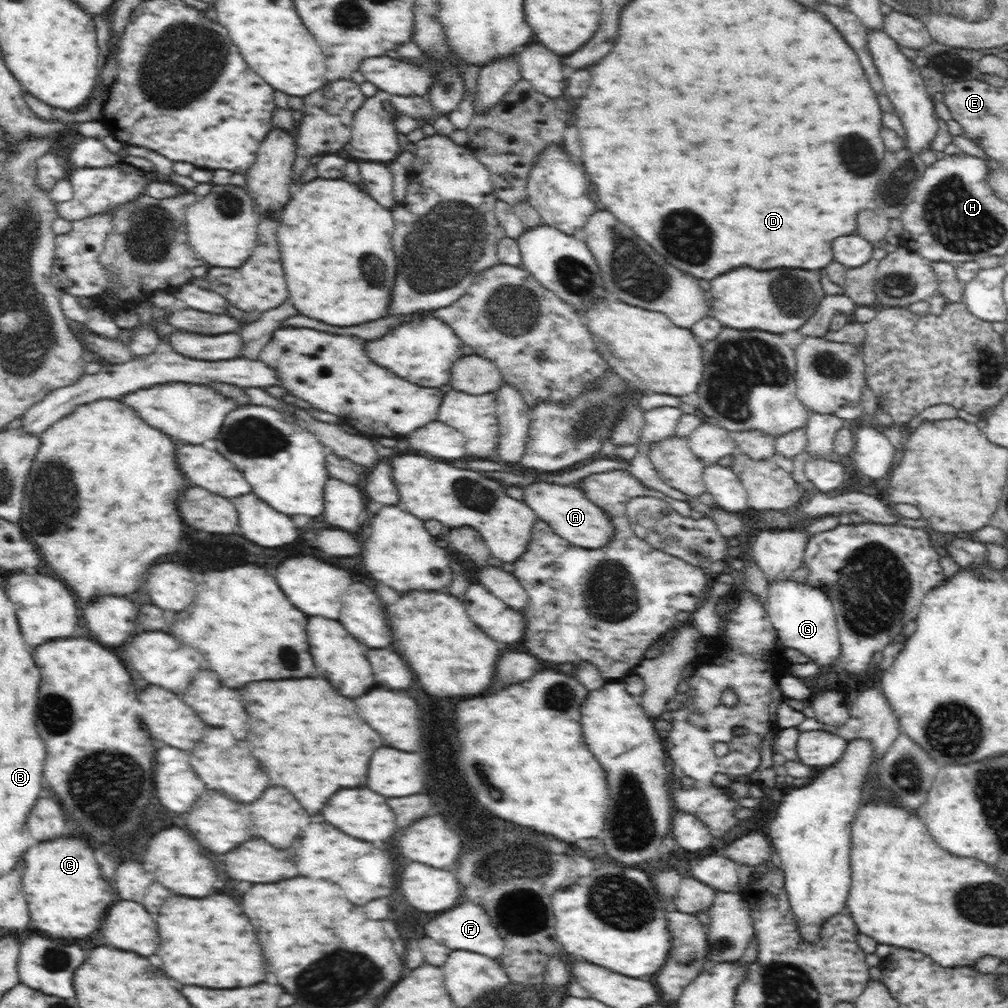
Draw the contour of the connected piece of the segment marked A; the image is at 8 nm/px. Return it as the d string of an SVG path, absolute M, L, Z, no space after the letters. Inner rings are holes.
M536 481L523 488L524 502L538 514L554 534L582 548L602 548L615 536L611 519L595 502L584 496L580 488L547 481Z

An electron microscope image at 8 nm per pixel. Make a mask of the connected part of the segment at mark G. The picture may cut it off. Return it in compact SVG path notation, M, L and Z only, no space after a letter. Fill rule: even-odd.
M790 578L772 580L766 586L766 609L770 622L777 630L777 638L780 644L784 647L795 648L801 654L804 654L807 660L812 658L812 662L816 662L820 666L832 666L836 662L836 658L840 656L839 628L837 627L833 604L829 596L820 587L813 587L807 581L795 581Z

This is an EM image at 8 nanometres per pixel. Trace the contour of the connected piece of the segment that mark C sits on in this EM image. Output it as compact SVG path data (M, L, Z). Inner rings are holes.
M58 836L42 842L30 843L30 850L23 854L22 889L24 889L31 920L36 930L68 940L82 940L96 932L106 916L108 906L114 902L114 888L100 874L94 860L94 850L82 846L80 838Z

